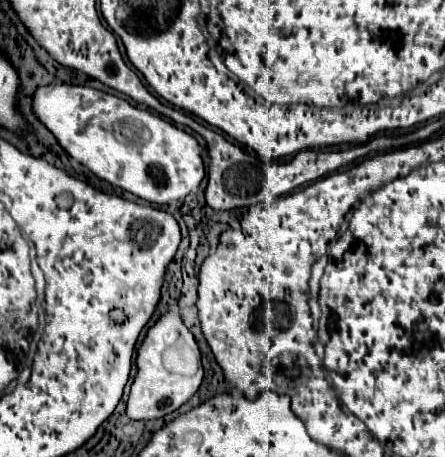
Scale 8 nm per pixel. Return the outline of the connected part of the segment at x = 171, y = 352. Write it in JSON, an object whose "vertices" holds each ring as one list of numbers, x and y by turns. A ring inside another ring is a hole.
{"vertices":[[168,309,148,329,146,339,138,349,136,369,138,371,130,389,128,409,126,409,126,415,134,421,138,419,150,421,150,419,160,419,164,415,170,415,198,391,204,377,200,347,176,309]]}

